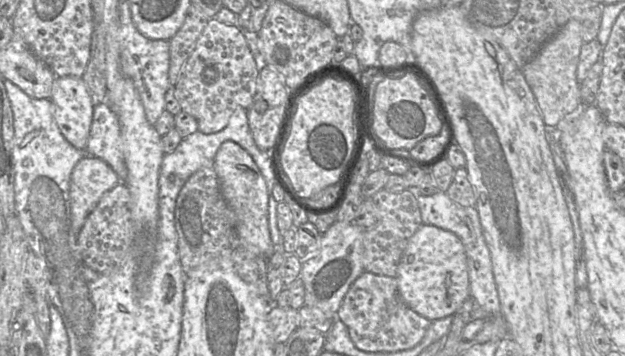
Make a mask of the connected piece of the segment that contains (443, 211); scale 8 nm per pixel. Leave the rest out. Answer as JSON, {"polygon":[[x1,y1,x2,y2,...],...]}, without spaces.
{"polygon":[[437,191,430,196,417,197,422,224,433,225,454,233,461,241,467,259,470,296,491,315,501,315,497,286,489,248,484,239,480,219,475,207,464,207,452,201,445,192]]}

